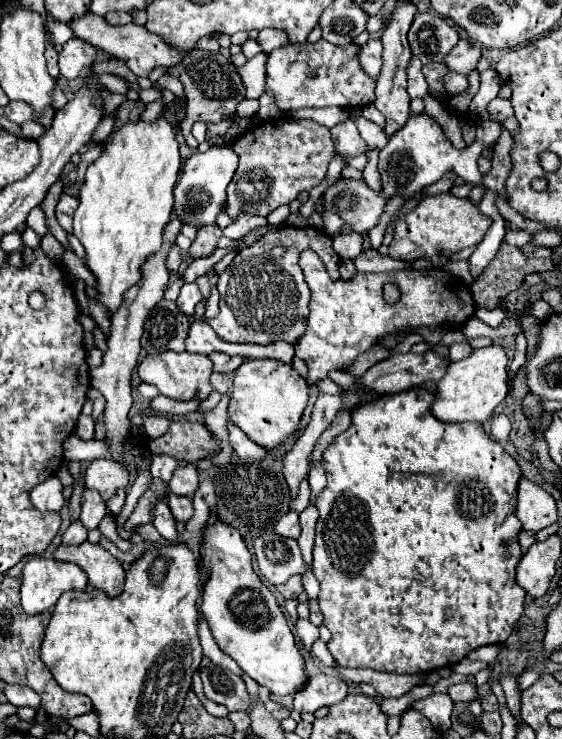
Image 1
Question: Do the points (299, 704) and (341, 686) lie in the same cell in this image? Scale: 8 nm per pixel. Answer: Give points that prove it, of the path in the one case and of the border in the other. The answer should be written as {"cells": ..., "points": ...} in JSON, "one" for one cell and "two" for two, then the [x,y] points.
{"cells":"one","points":[[299,702],[340,693]]}

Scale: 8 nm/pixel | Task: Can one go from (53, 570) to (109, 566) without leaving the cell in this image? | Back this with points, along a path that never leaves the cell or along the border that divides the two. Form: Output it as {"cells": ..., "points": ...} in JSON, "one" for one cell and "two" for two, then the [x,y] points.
{"cells":"two","points":[[54,559],[59,560],[60,562],[72,563],[82,568],[82,570],[87,574],[89,587]]}

